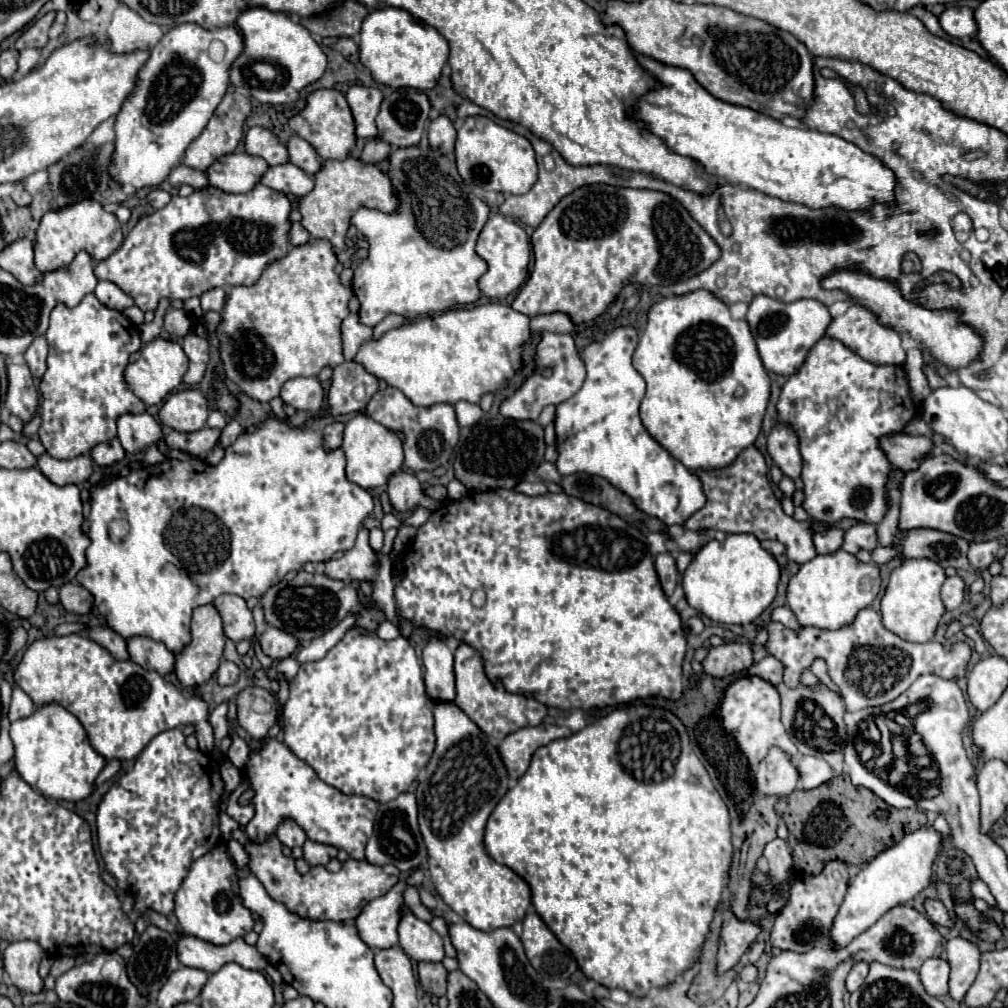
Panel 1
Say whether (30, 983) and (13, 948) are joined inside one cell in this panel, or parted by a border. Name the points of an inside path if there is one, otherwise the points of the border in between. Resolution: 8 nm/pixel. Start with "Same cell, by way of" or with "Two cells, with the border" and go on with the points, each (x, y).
Same cell, by way of (26, 954)

